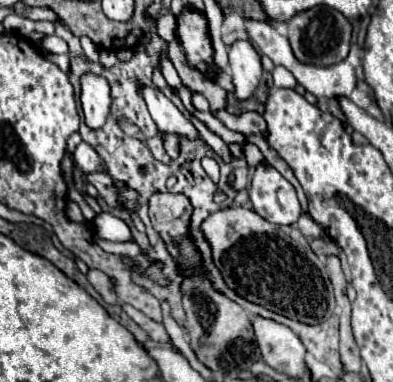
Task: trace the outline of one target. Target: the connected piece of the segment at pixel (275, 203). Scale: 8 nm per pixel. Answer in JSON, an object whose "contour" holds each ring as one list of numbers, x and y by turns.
{"contour":[[268,163,256,165,250,201,260,217,276,225,294,225,302,213,294,187]]}

